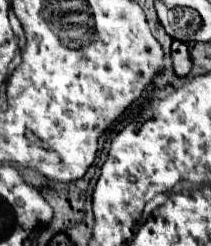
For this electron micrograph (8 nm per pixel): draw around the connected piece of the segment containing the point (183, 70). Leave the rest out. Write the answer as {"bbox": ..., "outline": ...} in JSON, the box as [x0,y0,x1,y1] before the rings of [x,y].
{"bbox":[172,41,192,77],"outline":[[[180,41],[172,43],[172,61],[174,61],[174,73],[178,77],[186,77],[192,69],[192,59],[188,53],[188,47]]]}

